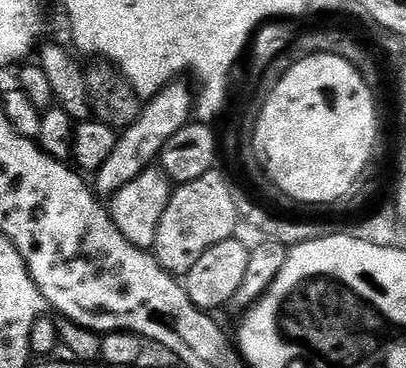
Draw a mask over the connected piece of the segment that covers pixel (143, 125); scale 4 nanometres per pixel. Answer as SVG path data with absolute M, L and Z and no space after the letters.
M176 81L162 87L154 97L142 104L137 121L133 121L133 125L122 128L112 153L106 158L99 171L94 172L94 190L100 196L105 195L105 197L117 194L123 186L129 184L158 160L165 141L169 141L169 137L173 137L173 133L182 129L192 115L193 91L191 95L190 89L183 84L183 81Z

